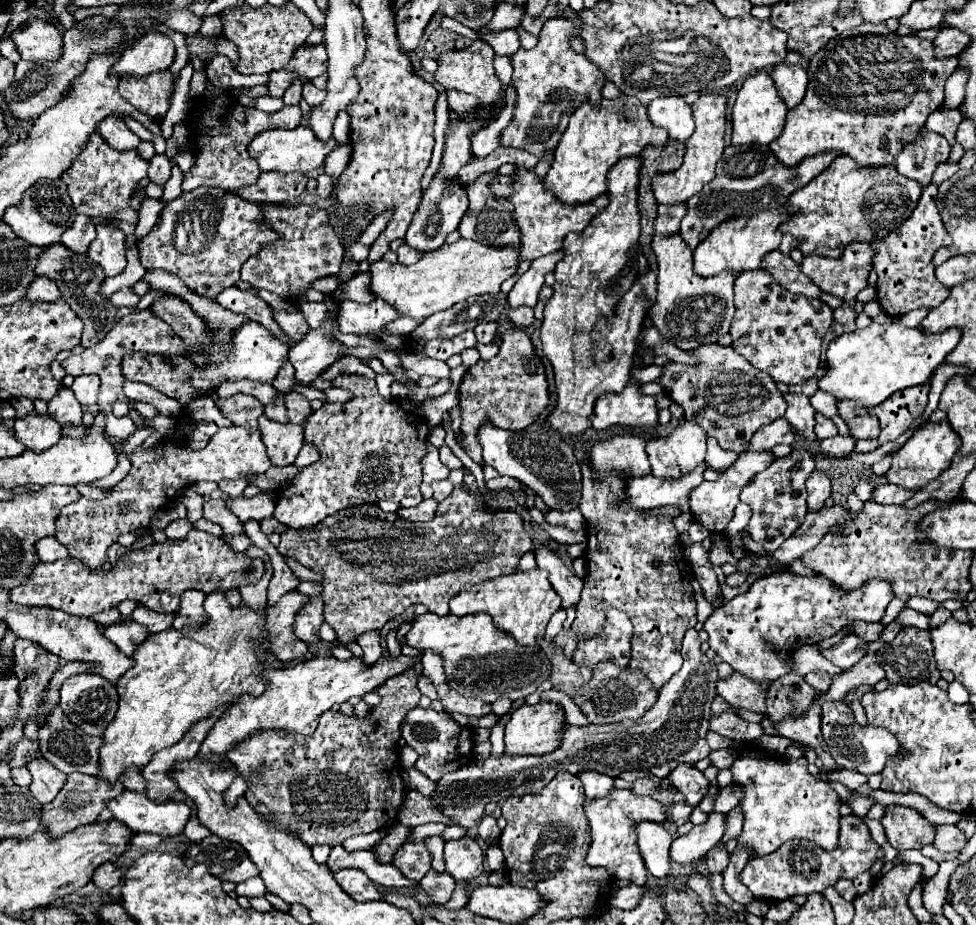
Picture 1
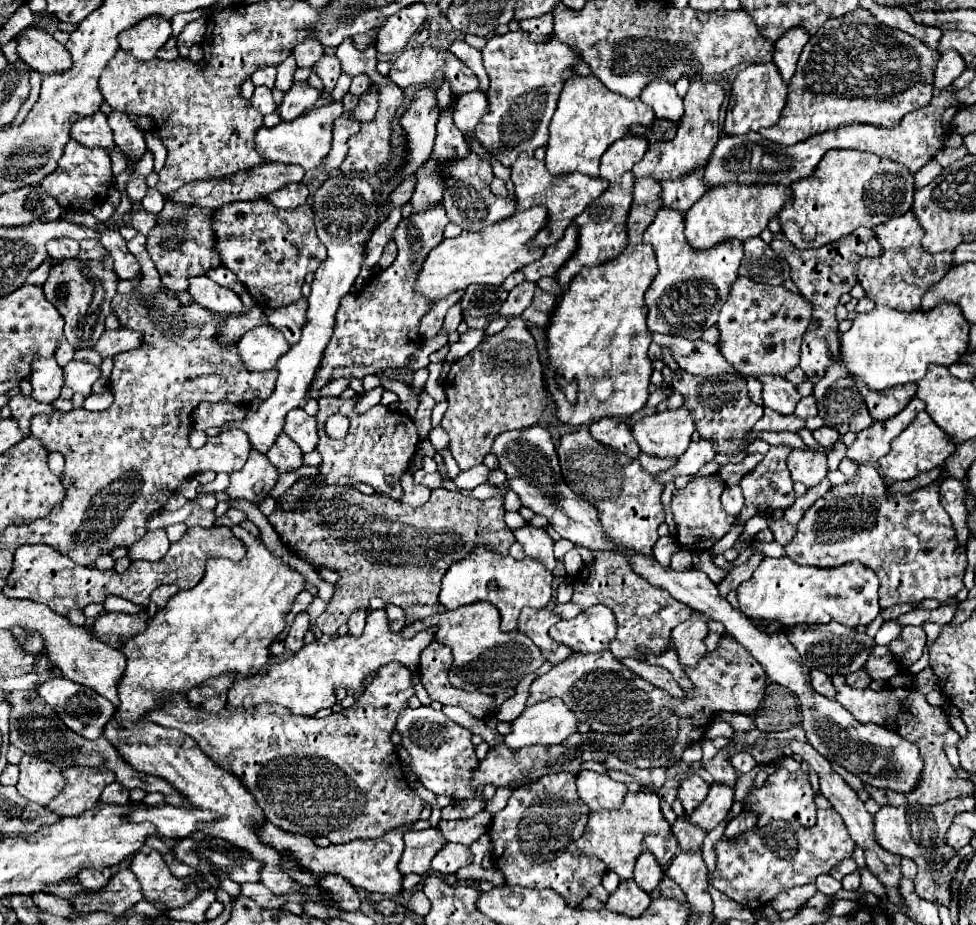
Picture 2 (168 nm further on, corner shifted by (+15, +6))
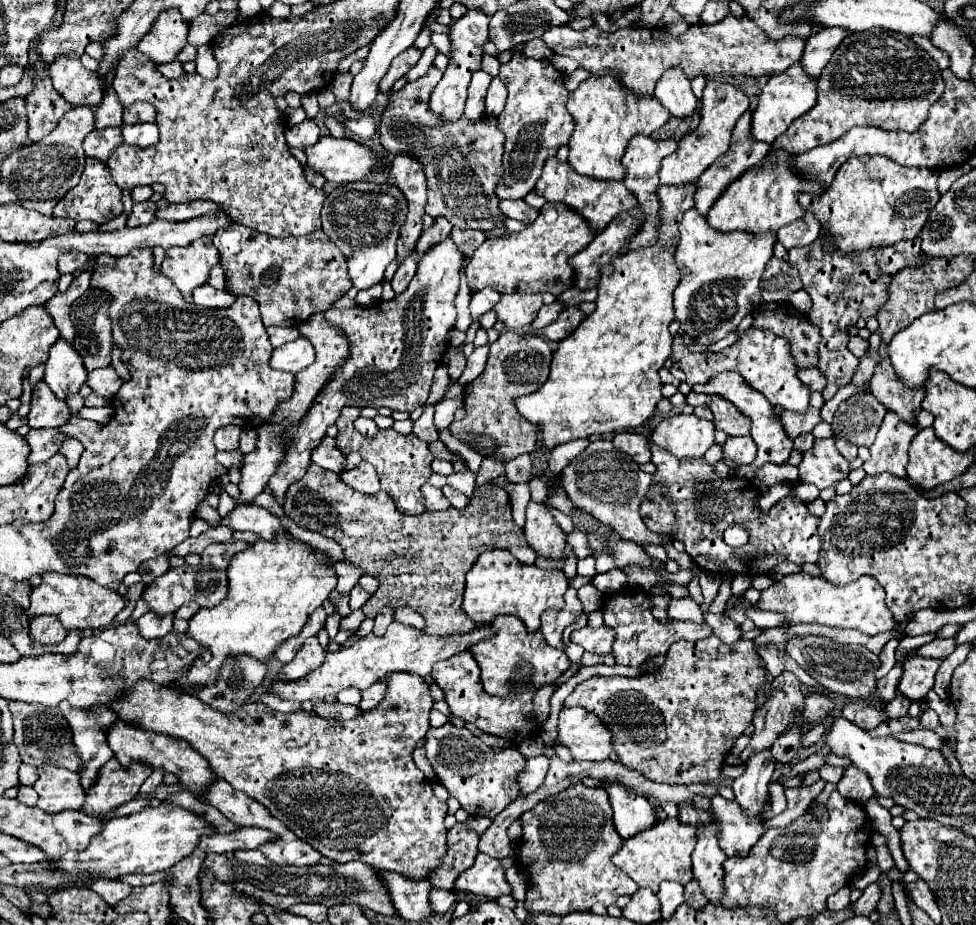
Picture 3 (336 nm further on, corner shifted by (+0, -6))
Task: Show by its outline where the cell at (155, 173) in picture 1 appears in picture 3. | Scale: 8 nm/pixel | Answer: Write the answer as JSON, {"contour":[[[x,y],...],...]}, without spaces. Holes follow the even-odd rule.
{"contour":[[[143,201],[133,205],[131,217],[127,217],[127,227],[139,227],[139,225],[149,225],[155,219],[155,203],[153,201]]]}

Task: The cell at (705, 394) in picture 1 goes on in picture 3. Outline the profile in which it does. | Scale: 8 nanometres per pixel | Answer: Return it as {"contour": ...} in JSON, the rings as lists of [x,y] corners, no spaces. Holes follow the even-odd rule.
{"contour":[[[689,393],[687,395],[689,405],[707,405],[713,415],[715,415],[715,427],[723,429],[727,435],[749,435],[751,421],[743,413],[735,409],[727,399],[721,395],[699,395],[699,393]]]}

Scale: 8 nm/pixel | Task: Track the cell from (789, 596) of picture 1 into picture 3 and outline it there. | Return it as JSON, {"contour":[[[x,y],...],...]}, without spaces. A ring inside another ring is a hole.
{"contour":[[[801,571],[795,575],[787,575],[781,581],[775,581],[769,589],[761,591],[761,601],[757,605],[759,609],[787,613],[787,617],[791,617],[791,621],[797,623],[821,623],[829,627],[857,629],[867,635],[897,629],[897,621],[885,605],[883,587],[867,575],[847,585],[835,585],[825,581],[823,577],[811,577]]]}

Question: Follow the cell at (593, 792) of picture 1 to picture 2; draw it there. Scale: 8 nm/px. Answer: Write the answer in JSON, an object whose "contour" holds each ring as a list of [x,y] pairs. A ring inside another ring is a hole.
{"contour":[[[580,771],[576,775],[578,797],[590,809],[618,809],[624,793],[628,791],[624,783],[610,779],[608,775],[600,775],[594,771]]]}

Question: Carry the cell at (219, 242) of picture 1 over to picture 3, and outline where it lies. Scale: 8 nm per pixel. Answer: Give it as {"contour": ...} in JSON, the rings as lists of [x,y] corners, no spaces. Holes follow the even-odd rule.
{"contour":[[[209,237],[193,241],[189,247],[169,249],[161,271],[181,291],[185,301],[191,301],[195,287],[207,283],[207,273],[219,263],[219,253]]]}

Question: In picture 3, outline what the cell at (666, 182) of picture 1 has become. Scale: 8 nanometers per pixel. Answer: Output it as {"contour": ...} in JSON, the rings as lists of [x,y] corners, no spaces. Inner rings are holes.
{"contour":[[[709,79],[705,85],[705,91],[703,91],[703,99],[701,99],[701,123],[693,133],[687,133],[679,141],[679,147],[673,155],[663,159],[663,165],[659,171],[661,183],[677,185],[677,183],[687,183],[687,181],[697,181],[699,175],[729,149],[731,131],[733,131],[737,119],[747,109],[749,109],[749,99],[743,91],[739,91],[735,85]]]}

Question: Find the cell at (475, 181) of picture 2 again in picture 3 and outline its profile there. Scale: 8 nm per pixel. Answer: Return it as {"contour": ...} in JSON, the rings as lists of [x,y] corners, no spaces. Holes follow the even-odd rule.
{"contour":[[[433,65],[427,75],[421,79],[407,83],[401,91],[393,91],[389,95],[389,103],[381,115],[379,123],[379,141],[383,149],[391,155],[411,155],[415,157],[425,171],[427,177],[427,189],[429,199],[425,205],[425,213],[431,217],[445,217],[451,225],[461,229],[479,229],[479,231],[491,231],[495,227],[495,221],[503,219],[503,213],[499,211],[499,199],[495,197],[493,189],[503,179],[503,139],[505,135],[497,127],[497,117],[483,115],[477,121],[467,121],[465,117],[449,123],[443,121],[439,115],[435,115],[429,109],[429,97],[435,85],[441,81],[441,71]]]}

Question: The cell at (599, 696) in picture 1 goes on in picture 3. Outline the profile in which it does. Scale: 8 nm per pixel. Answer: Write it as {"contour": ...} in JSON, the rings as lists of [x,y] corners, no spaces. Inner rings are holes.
{"contour":[[[709,635],[705,639],[699,639],[699,641],[677,641],[671,645],[671,649],[667,651],[665,655],[665,663],[655,667],[655,669],[649,669],[637,677],[621,677],[621,675],[613,675],[613,677],[591,677],[583,683],[579,683],[575,687],[575,691],[565,699],[565,707],[575,707],[575,705],[581,705],[585,709],[591,709],[595,711],[595,715],[611,729],[611,733],[615,733],[615,753],[619,755],[621,763],[629,769],[637,769],[639,773],[643,773],[645,777],[649,777],[651,781],[655,783],[669,783],[669,785],[691,785],[691,783],[711,783],[719,777],[721,773],[721,767],[725,763],[725,757],[729,755],[735,739],[745,731],[745,727],[753,721],[753,713],[757,709],[757,693],[759,689],[765,685],[765,679],[767,679],[767,673],[763,671],[761,667],[761,659],[755,651],[755,645],[753,641],[749,639],[739,639],[735,641],[733,645],[727,645],[727,643],[721,643],[721,639],[717,635]]]}

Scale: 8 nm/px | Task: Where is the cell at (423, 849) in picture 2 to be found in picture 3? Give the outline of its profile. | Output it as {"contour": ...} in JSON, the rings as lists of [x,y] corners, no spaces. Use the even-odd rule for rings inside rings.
{"contour":[[[455,823],[449,829],[449,851],[443,859],[443,865],[435,869],[435,877],[431,877],[433,887],[453,889],[457,877],[467,871],[475,863],[479,835],[469,829],[465,823]]]}

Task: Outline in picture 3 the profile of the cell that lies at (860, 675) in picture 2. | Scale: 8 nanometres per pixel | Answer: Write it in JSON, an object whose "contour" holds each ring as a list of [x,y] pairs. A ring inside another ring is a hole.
{"contour":[[[895,665],[883,679],[877,681],[877,695],[883,699],[883,701],[891,701],[895,699],[897,695],[897,685],[903,677],[903,665]]]}

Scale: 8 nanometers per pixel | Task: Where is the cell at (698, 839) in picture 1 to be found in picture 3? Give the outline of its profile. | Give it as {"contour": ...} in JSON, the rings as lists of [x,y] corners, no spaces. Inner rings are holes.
{"contour":[[[769,749],[751,753],[745,763],[745,773],[733,781],[735,801],[747,815],[759,815],[769,795],[769,781],[773,775],[773,757]]]}

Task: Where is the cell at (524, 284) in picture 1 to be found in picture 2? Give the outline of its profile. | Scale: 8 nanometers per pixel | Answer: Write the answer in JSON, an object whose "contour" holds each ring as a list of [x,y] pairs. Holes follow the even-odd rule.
{"contour":[[[570,225],[560,241],[544,249],[544,255],[534,263],[524,265],[520,273],[524,275],[526,281],[538,281],[544,275],[552,277],[552,273],[556,273],[556,269],[564,265],[564,261],[570,257],[572,249],[576,249],[576,225]]]}

